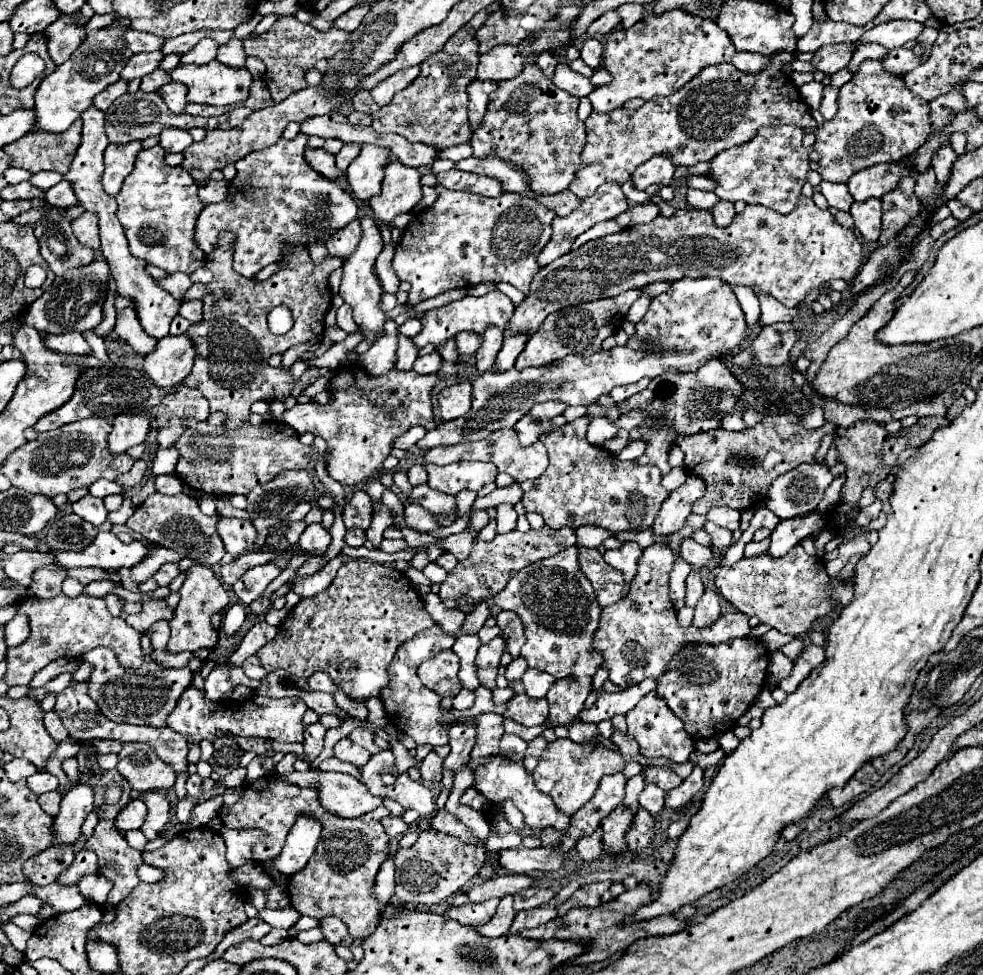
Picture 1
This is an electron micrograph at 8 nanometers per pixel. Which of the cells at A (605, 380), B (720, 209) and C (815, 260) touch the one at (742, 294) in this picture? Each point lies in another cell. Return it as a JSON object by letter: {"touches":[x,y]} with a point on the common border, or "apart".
{"A":{"touches":[740,306]},"B":"apart","C":{"touches":[742,285]}}

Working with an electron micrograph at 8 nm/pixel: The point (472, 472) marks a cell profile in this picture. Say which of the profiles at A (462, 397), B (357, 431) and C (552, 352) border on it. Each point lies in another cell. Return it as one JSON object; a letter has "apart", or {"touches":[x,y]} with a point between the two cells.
{"A":"apart","B":"apart","C":"apart"}

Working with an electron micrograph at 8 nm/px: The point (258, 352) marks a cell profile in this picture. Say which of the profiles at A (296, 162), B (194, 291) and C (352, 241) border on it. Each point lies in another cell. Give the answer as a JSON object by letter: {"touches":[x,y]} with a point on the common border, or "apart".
{"A":{"touches":[232,253]},"B":{"touches":[206,293]},"C":{"touches":[336,256]}}

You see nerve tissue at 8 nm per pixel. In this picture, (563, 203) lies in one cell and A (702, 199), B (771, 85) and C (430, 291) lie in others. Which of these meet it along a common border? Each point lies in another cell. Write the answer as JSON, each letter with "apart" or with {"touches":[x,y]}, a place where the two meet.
{"A":"apart","B":{"touches":[575,194]},"C":{"touches":[545,206]}}

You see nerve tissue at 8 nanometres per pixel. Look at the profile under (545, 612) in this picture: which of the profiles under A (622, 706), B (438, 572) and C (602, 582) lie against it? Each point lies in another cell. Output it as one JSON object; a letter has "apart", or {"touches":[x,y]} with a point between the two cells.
{"A":{"touches":[579,714]},"B":"apart","C":{"touches":[588,579]}}

